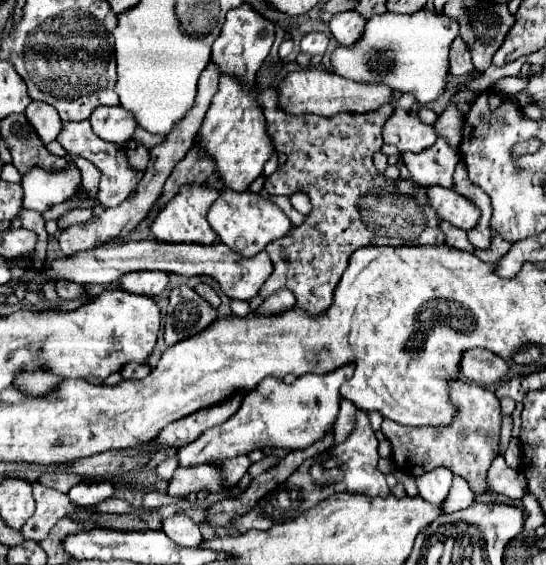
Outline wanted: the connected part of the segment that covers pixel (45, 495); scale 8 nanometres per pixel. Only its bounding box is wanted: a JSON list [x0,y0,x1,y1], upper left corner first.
[20,482,76,542]

